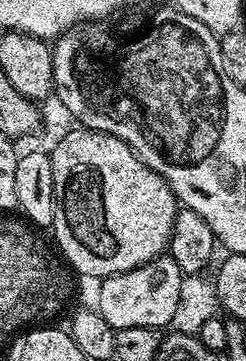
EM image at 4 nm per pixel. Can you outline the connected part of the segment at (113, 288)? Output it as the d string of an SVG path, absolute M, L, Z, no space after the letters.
M165 253L138 269L99 280L100 296L94 303L115 332L135 327L164 329L172 322L185 278L171 254Z

